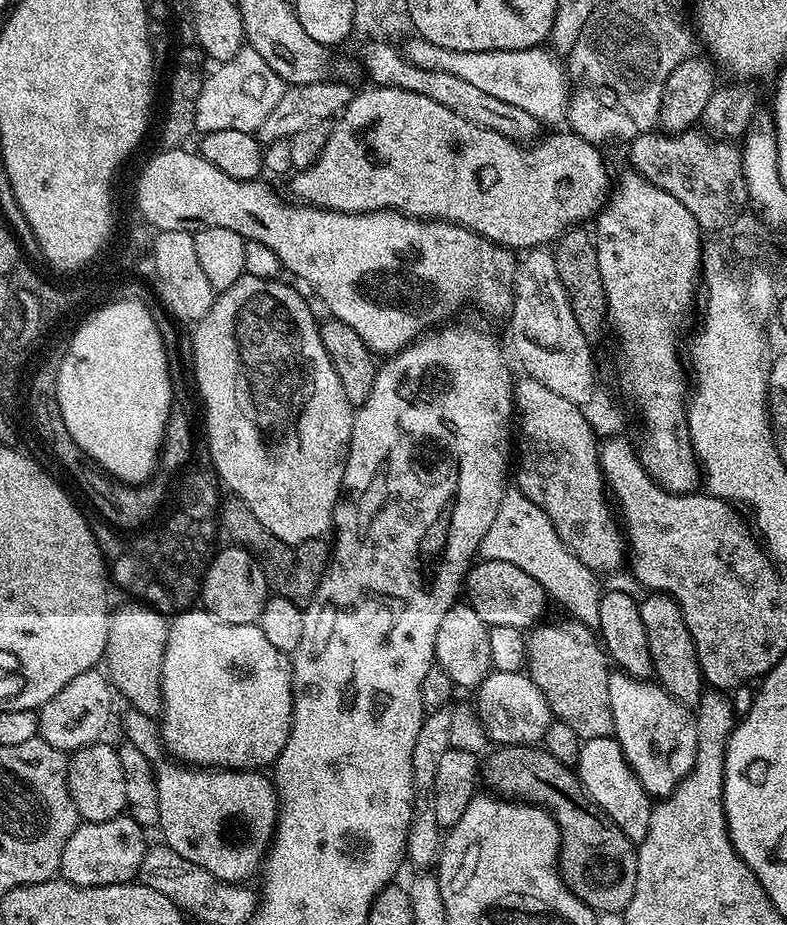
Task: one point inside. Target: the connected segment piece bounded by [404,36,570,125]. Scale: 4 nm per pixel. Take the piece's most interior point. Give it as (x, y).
(530, 78)

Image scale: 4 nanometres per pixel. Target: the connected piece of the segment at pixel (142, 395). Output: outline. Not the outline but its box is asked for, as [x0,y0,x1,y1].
[56,298,174,486]

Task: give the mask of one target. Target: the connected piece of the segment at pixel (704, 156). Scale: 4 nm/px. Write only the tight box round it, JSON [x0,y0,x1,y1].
[627,130,748,233]

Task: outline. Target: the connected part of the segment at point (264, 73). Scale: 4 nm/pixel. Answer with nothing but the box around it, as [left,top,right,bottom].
[194,46,286,134]

